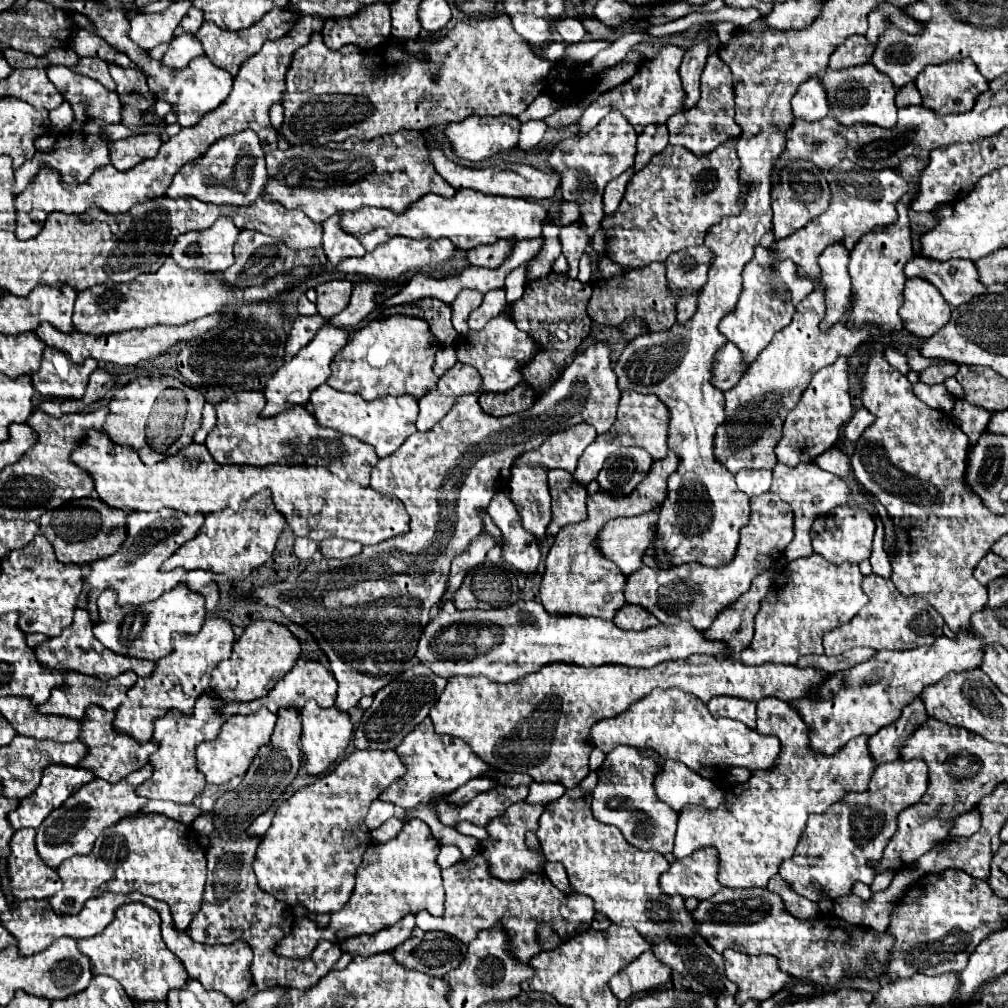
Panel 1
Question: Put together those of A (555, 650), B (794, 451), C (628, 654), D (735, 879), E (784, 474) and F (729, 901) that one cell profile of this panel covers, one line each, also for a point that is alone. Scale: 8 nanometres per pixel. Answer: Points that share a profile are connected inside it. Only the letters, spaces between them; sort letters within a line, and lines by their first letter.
A C
B
D
E
F

